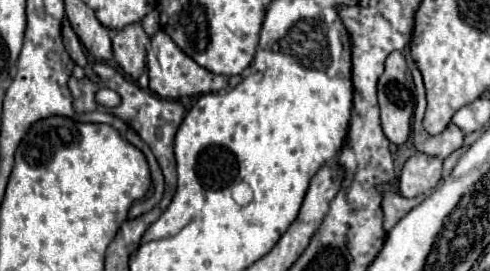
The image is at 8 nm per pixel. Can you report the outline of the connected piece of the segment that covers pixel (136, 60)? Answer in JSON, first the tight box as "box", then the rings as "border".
{"box":[111,23,149,81],"border":[[[135,23],[117,31],[111,43],[113,43],[115,61],[119,63],[119,67],[131,79],[137,81],[145,73],[145,57],[147,57],[145,45],[149,43],[149,37],[145,35],[141,23]]]}

